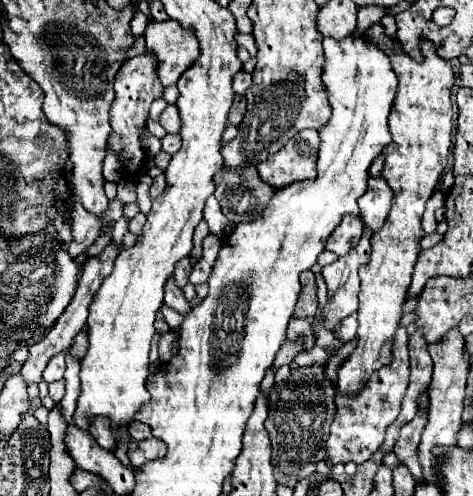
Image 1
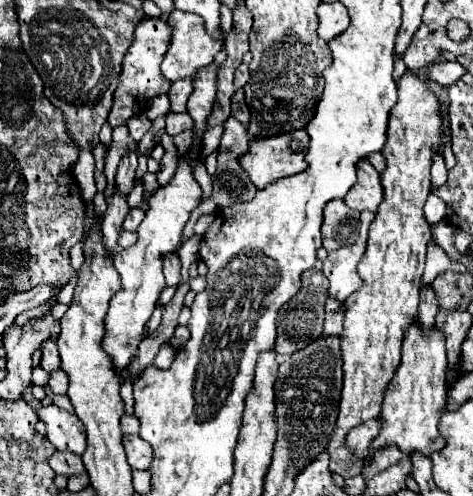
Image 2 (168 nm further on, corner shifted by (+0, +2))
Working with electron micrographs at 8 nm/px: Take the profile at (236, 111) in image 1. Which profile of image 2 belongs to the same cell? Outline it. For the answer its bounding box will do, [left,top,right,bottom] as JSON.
[231,89,249,125]

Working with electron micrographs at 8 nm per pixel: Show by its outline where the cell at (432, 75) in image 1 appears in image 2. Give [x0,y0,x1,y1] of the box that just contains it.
[327,69,443,479]

